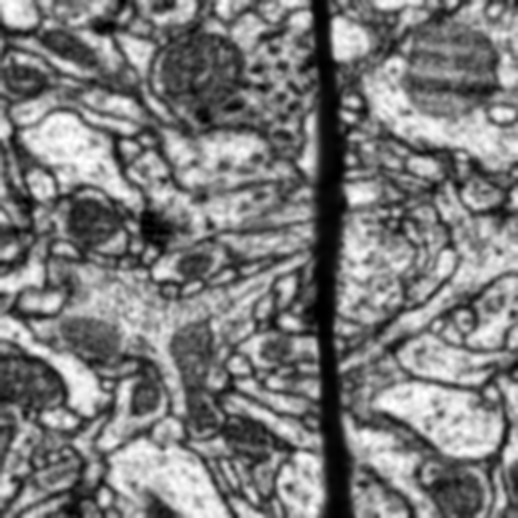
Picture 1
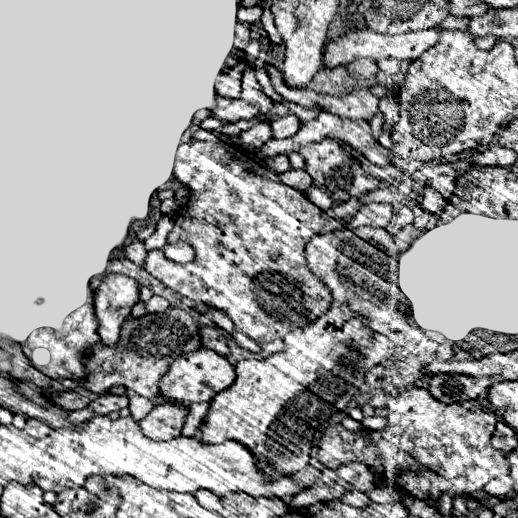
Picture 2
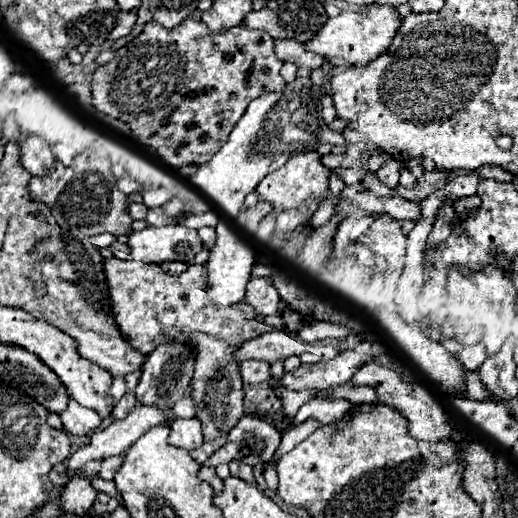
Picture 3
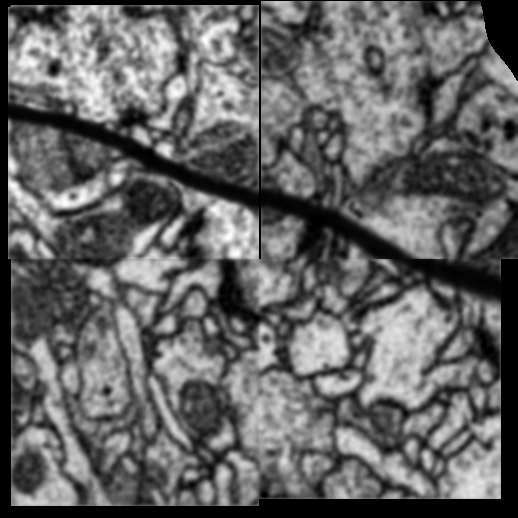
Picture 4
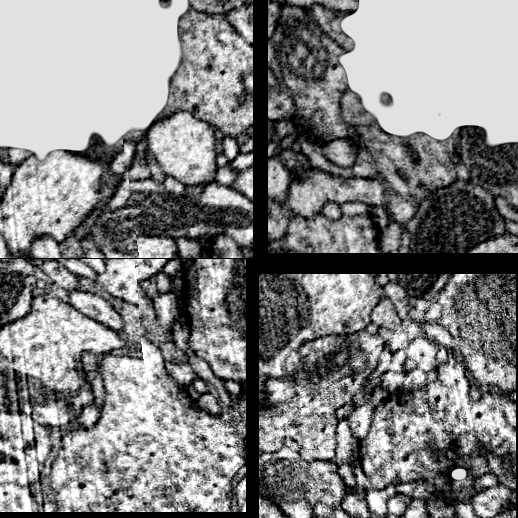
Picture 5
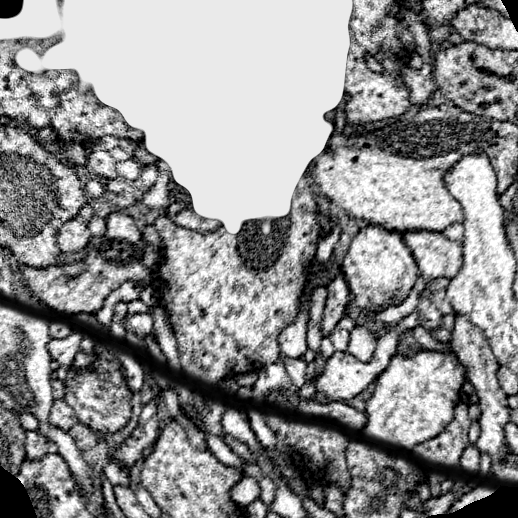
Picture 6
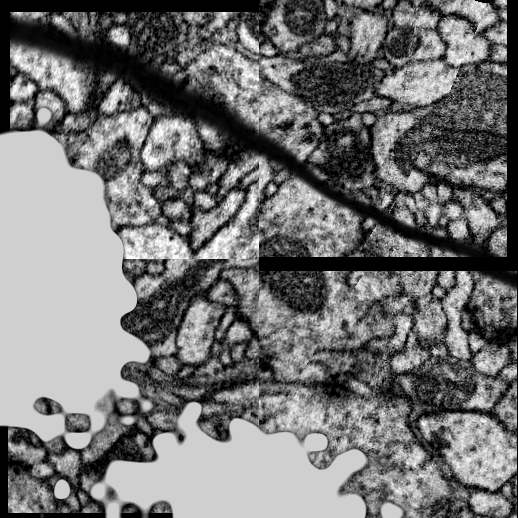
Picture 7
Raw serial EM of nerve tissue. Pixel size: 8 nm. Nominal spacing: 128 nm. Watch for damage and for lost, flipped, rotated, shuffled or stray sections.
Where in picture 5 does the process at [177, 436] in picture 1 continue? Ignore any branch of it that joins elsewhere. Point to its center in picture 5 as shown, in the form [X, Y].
[45, 251]

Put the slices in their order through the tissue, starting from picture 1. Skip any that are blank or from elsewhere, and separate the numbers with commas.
1, 3, 7, 5, 4, 6, 2

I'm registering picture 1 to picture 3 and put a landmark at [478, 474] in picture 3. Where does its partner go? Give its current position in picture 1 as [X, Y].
[413, 488]

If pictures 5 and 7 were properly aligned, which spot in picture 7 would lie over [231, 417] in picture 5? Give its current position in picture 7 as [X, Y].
[379, 378]

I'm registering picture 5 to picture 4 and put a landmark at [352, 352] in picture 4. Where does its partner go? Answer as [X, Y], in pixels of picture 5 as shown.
[135, 149]

